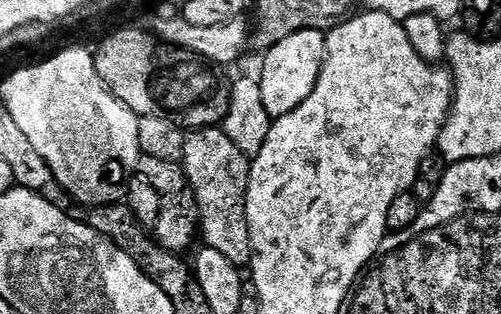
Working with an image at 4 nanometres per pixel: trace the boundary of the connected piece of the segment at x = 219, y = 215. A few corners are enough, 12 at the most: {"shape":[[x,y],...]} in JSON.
{"shape":[[222,126],[181,164],[204,244],[250,268],[251,159]]}

